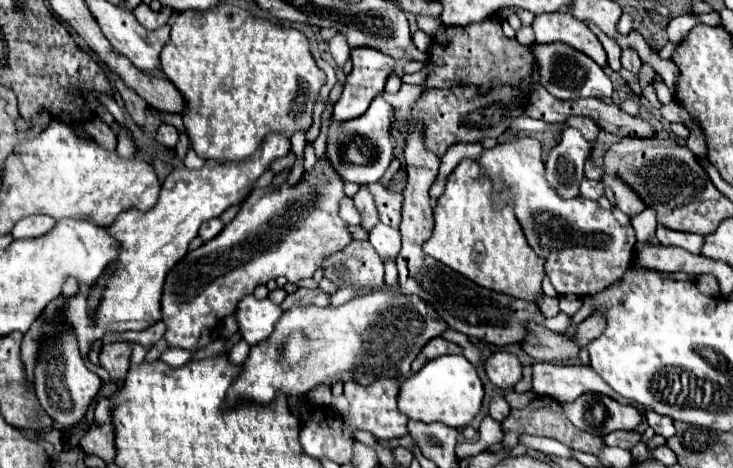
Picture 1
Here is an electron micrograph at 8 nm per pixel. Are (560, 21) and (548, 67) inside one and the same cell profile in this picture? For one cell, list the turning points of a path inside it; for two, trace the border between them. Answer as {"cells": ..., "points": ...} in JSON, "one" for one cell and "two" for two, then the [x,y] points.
{"cells":"two","points":[[536,43],[564,42],[566,45],[576,48],[579,52],[583,52],[584,55],[592,58],[599,66],[603,67]]}

